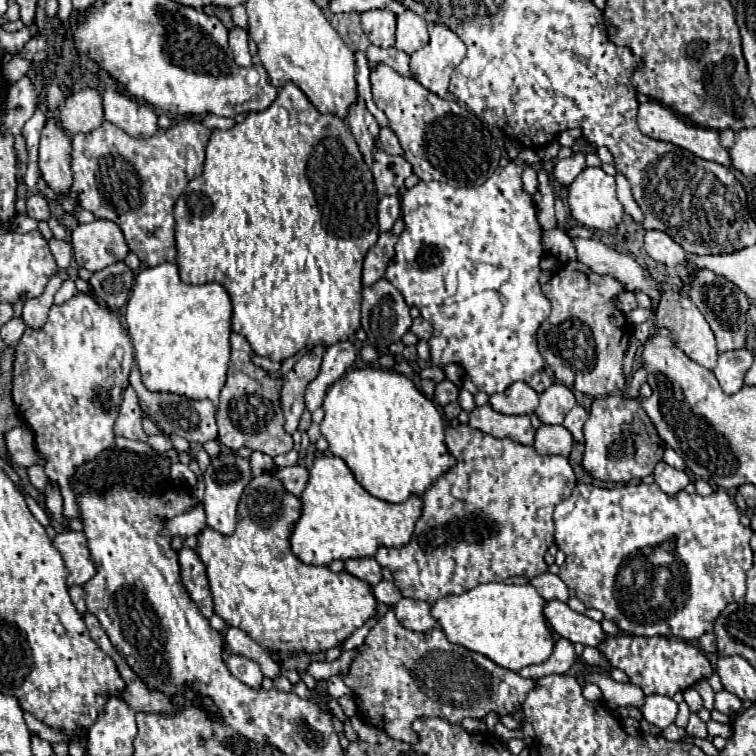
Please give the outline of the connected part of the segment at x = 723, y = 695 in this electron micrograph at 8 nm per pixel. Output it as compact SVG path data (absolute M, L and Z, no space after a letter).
M722 690L722 692L718 692L716 698L714 698L714 708L716 708L718 712L722 712L722 714L732 716L732 714L736 714L736 712L742 708L742 702L740 702L738 696Z

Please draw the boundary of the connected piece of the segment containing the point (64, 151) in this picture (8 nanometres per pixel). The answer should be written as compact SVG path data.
M48 120L40 138L38 166L42 178L58 196L68 194L72 188L70 152L70 136L56 124L56 120Z

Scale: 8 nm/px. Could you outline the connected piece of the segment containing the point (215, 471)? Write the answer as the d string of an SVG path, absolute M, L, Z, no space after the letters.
M222 450L218 456L210 458L210 466L204 472L204 508L206 508L206 522L210 528L218 530L220 534L232 534L236 526L236 506L238 500L252 480L252 470L250 470L250 460L238 456L232 450Z

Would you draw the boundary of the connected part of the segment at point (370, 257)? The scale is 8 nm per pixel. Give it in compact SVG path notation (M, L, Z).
M392 232L380 234L378 242L368 250L366 260L364 260L364 270L362 270L362 286L372 286L374 282L378 282L384 276L386 264L394 256L396 240L398 238Z

